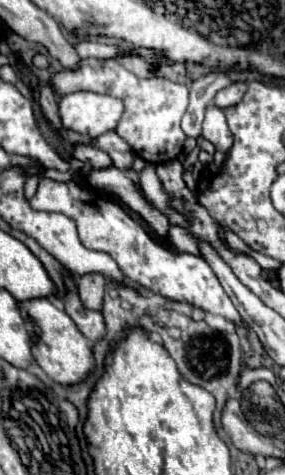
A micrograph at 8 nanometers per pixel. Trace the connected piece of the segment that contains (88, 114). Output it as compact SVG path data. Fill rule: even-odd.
M73 92L61 96L59 100L59 116L63 128L89 136L115 130L121 112L121 100L95 92Z

